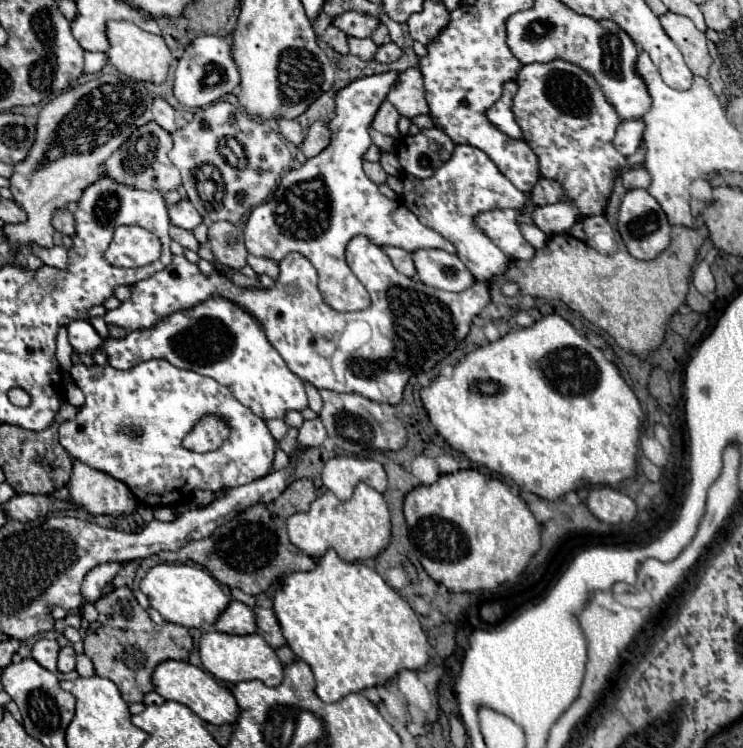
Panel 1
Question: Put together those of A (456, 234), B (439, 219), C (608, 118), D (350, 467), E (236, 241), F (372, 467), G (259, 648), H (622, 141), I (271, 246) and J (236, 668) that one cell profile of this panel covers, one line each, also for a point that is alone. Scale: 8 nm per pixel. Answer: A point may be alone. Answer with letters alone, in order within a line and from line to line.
A B
C
D F
E
G J
H
I

